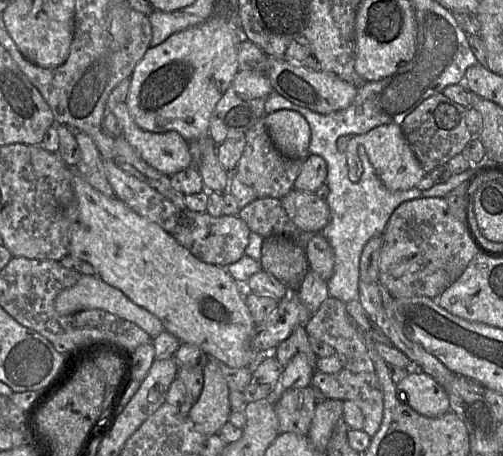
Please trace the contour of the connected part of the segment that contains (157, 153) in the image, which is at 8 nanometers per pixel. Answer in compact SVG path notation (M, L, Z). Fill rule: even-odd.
M126 103L110 109L122 127L122 136L139 156L157 171L172 176L192 166L189 142L178 132L154 133L143 130L133 120Z

